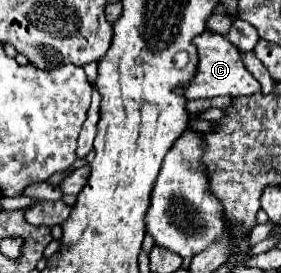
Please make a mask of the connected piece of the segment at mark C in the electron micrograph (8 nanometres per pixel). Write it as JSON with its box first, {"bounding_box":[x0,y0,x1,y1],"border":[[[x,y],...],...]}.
{"bounding_box":[184,31,260,99],"border":[[[204,31],[202,35],[194,37],[194,45],[198,49],[200,61],[198,61],[196,75],[192,77],[192,81],[188,83],[188,87],[184,91],[186,99],[202,99],[202,97],[218,97],[218,95],[244,97],[244,95],[254,95],[260,91],[258,81],[242,65],[240,51],[225,36],[212,31]]]}

